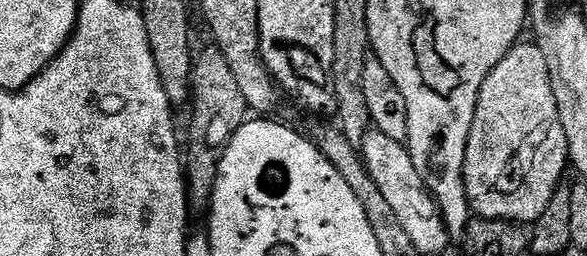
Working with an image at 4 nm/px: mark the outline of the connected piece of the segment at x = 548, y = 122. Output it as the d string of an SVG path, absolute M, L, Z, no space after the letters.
M517 43L507 56L501 58L497 67L493 67L477 99L463 168L465 195L476 218L534 223L541 219L545 207L549 207L549 199L553 199L553 195L564 184L563 172L569 169L565 127L561 127L557 99L553 99L549 63L545 63L545 55L541 55L538 44L523 44Z

